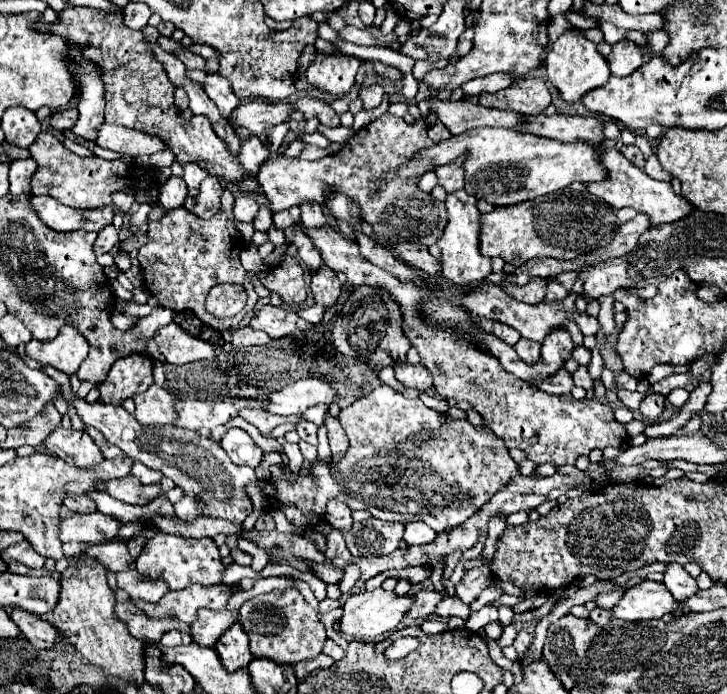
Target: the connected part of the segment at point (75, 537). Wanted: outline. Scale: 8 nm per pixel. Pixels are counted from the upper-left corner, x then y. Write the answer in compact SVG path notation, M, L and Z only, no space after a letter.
M99 511L89 515L73 515L65 517L59 523L59 539L63 543L77 541L77 543L103 543L113 541L117 537L117 529L121 527L111 515L103 515Z

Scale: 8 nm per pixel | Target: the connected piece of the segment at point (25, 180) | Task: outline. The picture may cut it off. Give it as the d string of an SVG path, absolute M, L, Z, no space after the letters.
M17 159L9 167L9 193L11 195L21 195L21 193L31 193L31 177L37 171L37 163L29 159Z

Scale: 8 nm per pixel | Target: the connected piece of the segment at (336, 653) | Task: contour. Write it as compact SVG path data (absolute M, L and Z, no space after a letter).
M327 639L327 641L325 641L323 653L325 653L325 655L329 655L333 661L339 661L339 659L345 655L345 651L343 651L343 649L333 641L333 639Z

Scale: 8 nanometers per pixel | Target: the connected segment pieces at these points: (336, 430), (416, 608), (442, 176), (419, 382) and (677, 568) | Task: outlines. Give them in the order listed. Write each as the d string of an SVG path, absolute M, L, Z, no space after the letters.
M327 413L327 417L325 417L325 427L327 427L327 435L329 435L331 453L333 453L331 461L333 461L333 463L339 463L339 461L343 459L343 455L347 453L347 449L349 449L349 439L347 439L347 435L345 435L345 431L343 431L339 419L331 417L329 413Z
M423 589L423 591L417 591L413 595L413 605L411 609L405 613L405 617L411 617L411 619L419 619L419 617L429 617L433 615L437 603L447 597L443 593L437 593L437 591L429 591L429 589Z
M457 157L455 161L451 161L447 165L439 165L435 169L437 177L439 177L439 185L443 185L447 193L463 187L463 173L465 173L463 161L465 161L465 157Z
M397 363L395 377L405 387L411 387L411 389L417 389L417 391L427 391L427 389L433 387L433 379L431 379L429 371L425 371L425 367L421 367L421 365Z
M669 563L667 571L665 571L665 587L669 587L669 593L677 601L685 601L699 591L697 581L677 563Z

